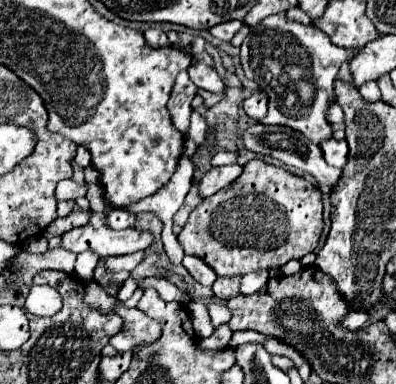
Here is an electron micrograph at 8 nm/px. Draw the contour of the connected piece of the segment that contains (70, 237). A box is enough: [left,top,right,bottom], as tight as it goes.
[61,214,153,258]

